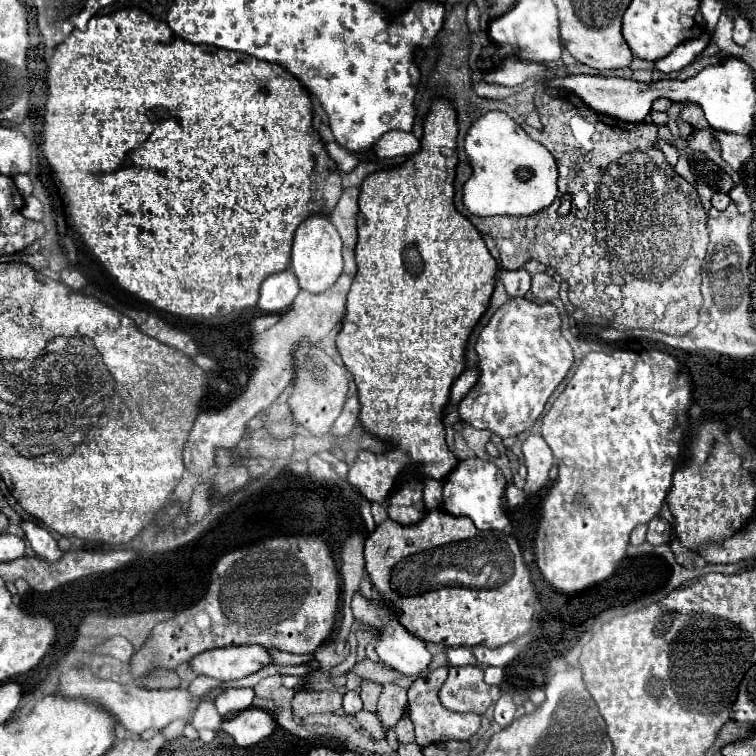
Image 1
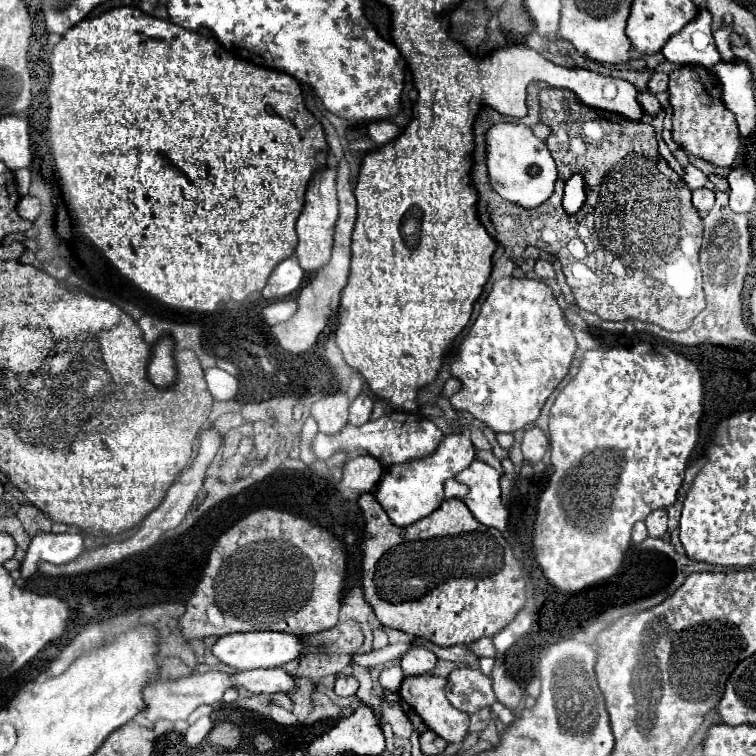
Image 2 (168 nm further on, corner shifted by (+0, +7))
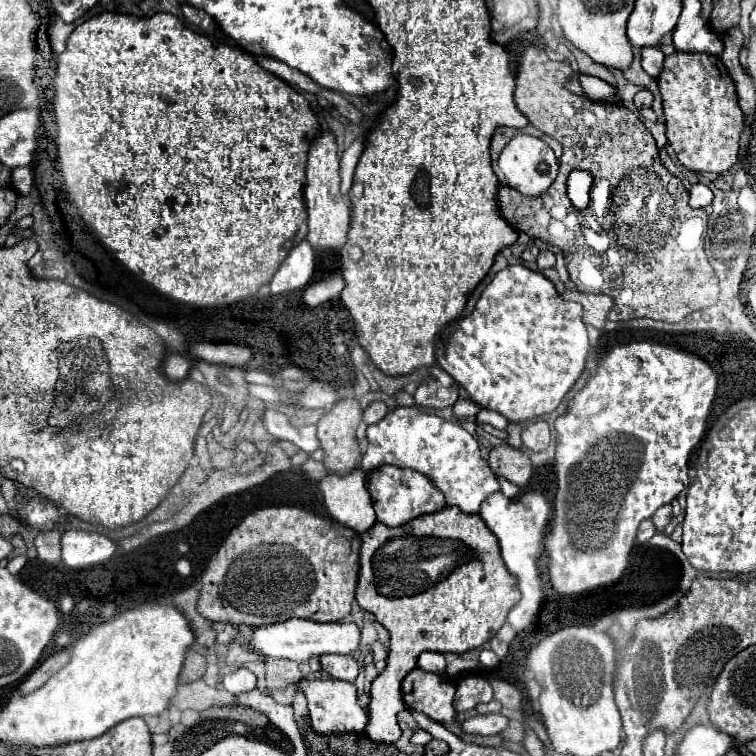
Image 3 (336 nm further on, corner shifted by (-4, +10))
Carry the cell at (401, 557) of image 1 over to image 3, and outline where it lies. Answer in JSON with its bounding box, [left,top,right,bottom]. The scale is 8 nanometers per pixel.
[356,507,520,743]

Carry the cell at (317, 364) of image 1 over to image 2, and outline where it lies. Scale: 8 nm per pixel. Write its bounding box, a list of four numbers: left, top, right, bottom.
[310,390,350,434]

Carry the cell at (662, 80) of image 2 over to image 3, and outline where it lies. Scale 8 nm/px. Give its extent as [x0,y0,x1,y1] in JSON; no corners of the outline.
[642,47,664,77]

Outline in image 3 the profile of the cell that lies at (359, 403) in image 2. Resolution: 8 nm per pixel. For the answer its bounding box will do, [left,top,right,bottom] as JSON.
[364,401,388,425]

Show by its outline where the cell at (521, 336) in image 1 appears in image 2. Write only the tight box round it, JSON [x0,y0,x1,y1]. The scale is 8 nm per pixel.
[450,276,576,432]

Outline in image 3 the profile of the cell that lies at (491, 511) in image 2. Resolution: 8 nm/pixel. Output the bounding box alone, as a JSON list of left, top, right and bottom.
[480,489,552,631]

